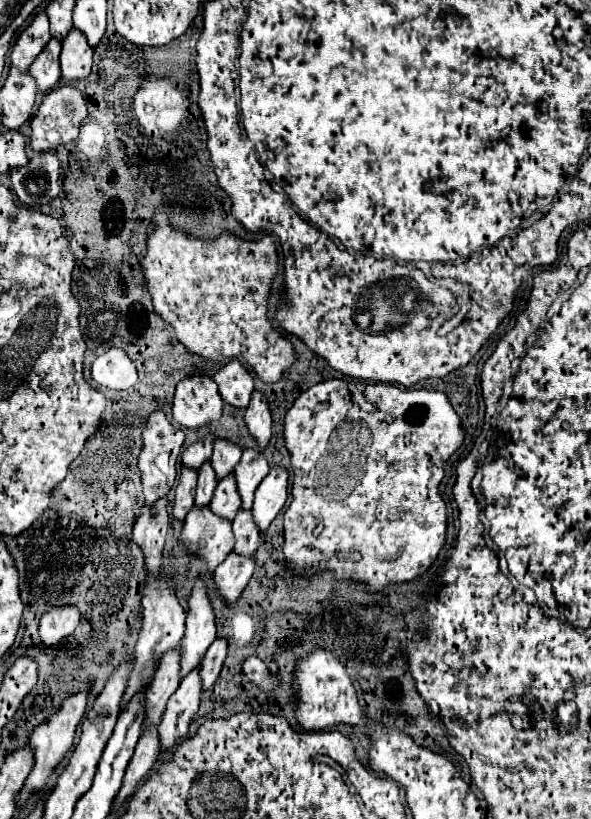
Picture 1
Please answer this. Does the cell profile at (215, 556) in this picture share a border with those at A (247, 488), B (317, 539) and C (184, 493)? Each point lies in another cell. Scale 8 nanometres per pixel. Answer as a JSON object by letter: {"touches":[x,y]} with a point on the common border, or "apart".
{"A":"apart","B":"apart","C":{"touches":[188,512]}}

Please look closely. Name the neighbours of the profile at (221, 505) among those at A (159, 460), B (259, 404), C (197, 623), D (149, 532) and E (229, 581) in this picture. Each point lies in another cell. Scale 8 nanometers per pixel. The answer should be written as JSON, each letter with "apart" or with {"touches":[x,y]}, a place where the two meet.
{"A":"apart","B":"apart","C":"apart","D":"apart","E":"apart"}

